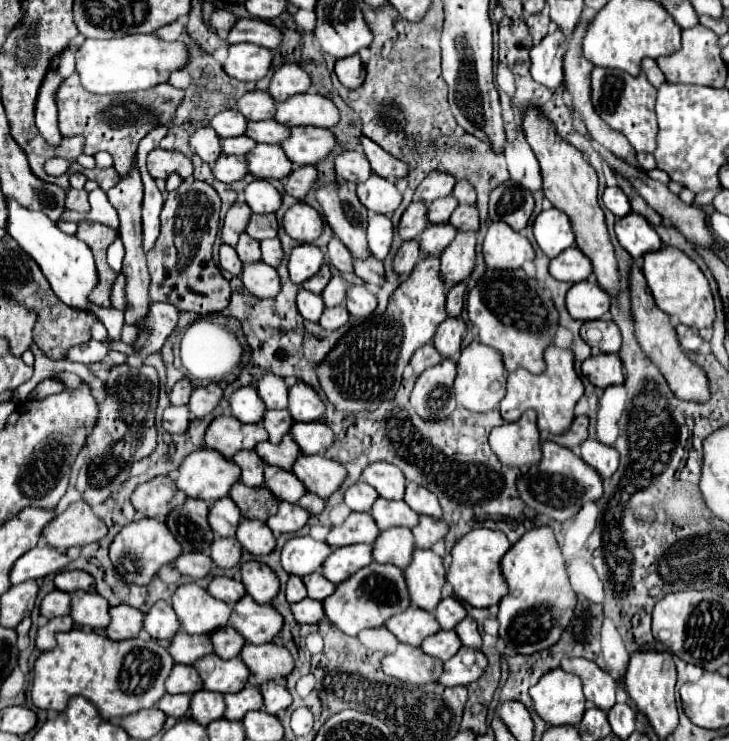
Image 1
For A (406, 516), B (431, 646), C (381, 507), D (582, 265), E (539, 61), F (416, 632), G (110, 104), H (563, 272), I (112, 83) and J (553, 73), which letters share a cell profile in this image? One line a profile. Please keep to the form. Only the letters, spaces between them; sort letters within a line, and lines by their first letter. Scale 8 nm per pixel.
A C
B
D H
E J
F
G
I

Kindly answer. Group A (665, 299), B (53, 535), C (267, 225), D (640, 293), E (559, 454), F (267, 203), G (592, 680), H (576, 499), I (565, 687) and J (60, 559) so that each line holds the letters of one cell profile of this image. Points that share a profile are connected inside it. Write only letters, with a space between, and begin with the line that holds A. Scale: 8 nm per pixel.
A
B
C
D
E H
F
G
I
J

